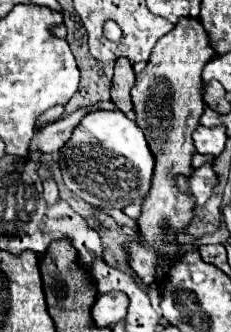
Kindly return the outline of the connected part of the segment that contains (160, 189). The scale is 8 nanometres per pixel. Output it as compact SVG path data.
M181 18L179 24L155 44L147 66L141 74L137 74L137 82L131 88L135 124L143 130L149 150L153 152L155 170L153 186L149 188L149 196L145 196L141 214L137 218L139 238L129 240L125 248L129 250L133 272L143 284L149 286L155 282L161 286L173 262L183 256L177 234L185 232L185 228L191 224L195 204L189 192L181 192L177 188L175 178L193 174L191 158L195 154L195 148L191 134L199 126L199 118L205 108L201 100L201 70L213 56L213 48L209 46L209 38L201 28L201 22L193 18Z

